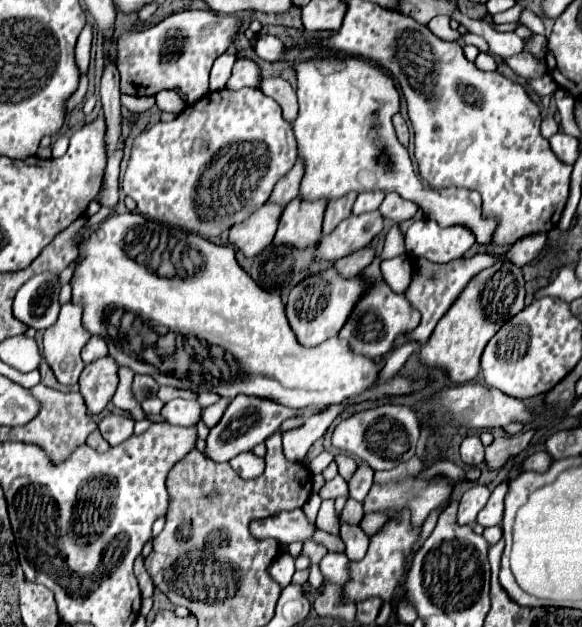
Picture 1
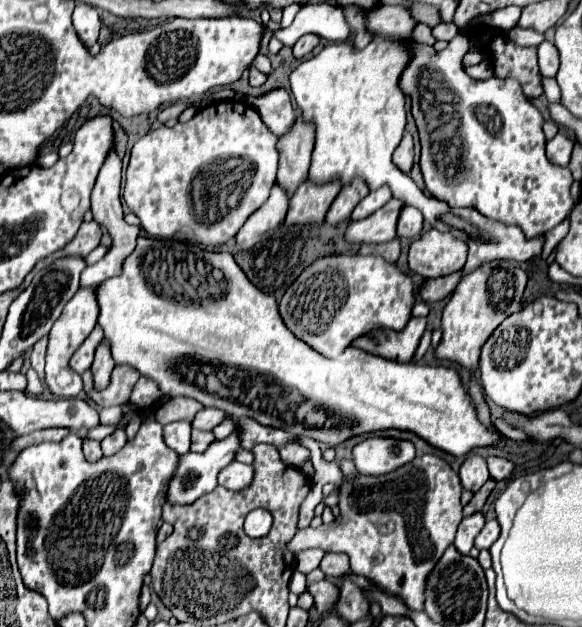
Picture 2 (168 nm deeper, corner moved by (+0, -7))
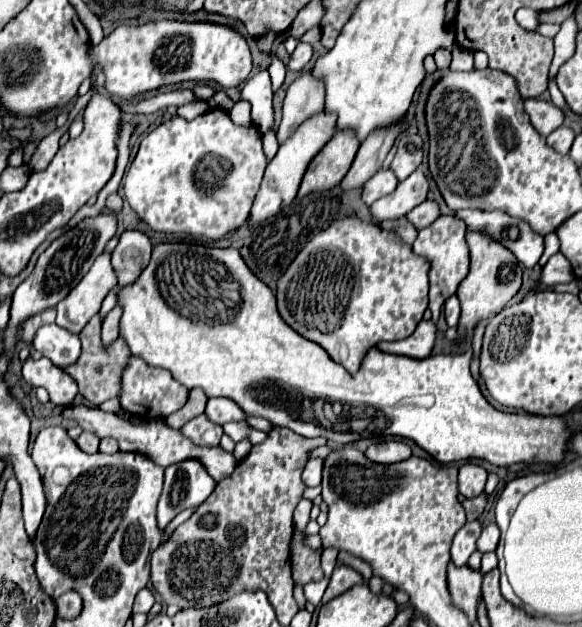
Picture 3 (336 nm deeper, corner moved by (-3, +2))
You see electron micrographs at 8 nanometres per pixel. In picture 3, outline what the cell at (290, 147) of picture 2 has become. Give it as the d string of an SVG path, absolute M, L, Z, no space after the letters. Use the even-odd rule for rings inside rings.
M305 73L291 83L291 87L287 89L287 97L283 101L283 121L277 127L279 143L289 139L297 131L297 127L311 115L323 111L323 95L323 83L313 79L311 73Z

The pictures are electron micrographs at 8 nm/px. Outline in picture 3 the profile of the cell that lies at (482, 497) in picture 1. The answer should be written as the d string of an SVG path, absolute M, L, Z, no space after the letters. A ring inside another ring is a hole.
M475 519L475 521L467 521L455 535L453 539L453 545L451 545L451 559L455 565L465 565L469 555L477 549L475 547L475 541L481 533L481 523Z

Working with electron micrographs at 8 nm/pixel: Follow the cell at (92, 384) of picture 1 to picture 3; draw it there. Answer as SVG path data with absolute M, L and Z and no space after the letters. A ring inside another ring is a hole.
M115 307L103 321L103 331L101 331L101 339L103 345L109 347L117 337L119 337L119 317L121 317L121 309Z

